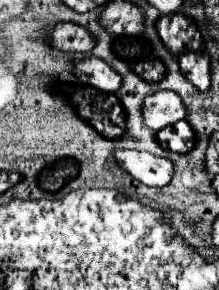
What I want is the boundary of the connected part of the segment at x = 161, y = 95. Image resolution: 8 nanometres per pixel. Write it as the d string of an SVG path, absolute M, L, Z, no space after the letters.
M157 91L143 99L143 121L149 129L157 131L165 125L173 125L185 117L185 105L173 91Z

